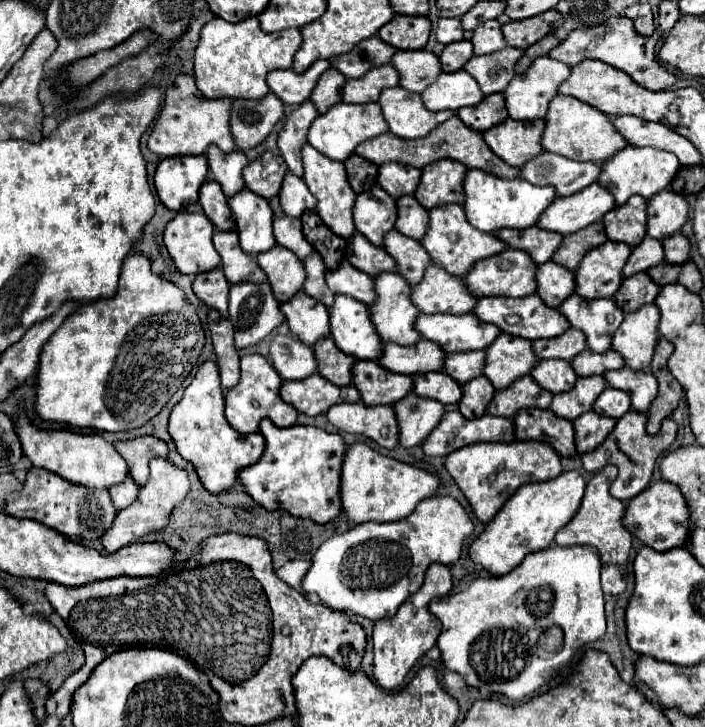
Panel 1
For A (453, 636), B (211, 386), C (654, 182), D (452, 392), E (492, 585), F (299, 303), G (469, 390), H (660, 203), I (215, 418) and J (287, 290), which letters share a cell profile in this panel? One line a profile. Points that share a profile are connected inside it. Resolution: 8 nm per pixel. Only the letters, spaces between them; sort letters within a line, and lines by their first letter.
A E
B I
C
D
F
G
H
J

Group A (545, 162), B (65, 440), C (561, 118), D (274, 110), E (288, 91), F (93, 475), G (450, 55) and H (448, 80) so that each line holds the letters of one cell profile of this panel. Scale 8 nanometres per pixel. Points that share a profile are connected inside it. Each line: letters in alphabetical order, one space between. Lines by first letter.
A
B F
C
D
E
G
H

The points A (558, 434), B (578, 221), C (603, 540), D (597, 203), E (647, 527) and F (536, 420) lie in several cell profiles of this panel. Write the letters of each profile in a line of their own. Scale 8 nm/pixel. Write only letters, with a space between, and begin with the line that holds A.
A F
B D
C
E

